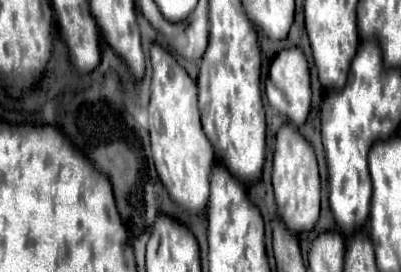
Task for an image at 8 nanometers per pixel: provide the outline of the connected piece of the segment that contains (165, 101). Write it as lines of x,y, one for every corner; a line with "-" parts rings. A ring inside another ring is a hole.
157,44
151,46
151,102
149,102
149,132
151,150
157,174
167,188
171,200
191,216
205,212
209,202
209,172
215,164
213,146
209,144
197,108
197,86
189,74

